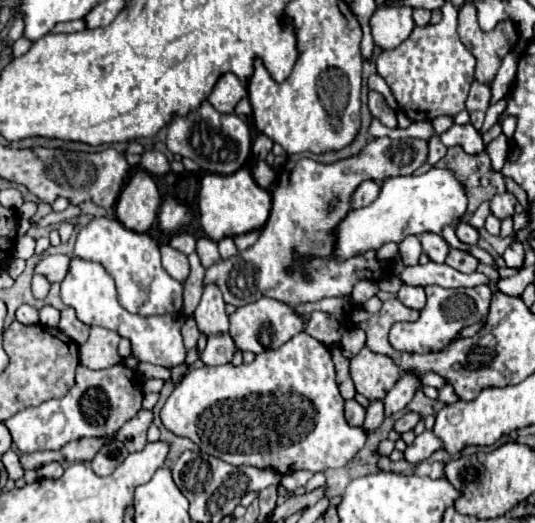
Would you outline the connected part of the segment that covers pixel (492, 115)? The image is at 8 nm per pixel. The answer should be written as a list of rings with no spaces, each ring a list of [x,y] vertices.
[[[500,100],[500,102],[496,102],[496,104],[492,104],[490,108],[488,108],[488,112],[486,112],[486,120],[484,120],[484,124],[482,124],[482,128],[478,130],[478,134],[484,134],[484,132],[488,132],[496,122],[498,122],[498,116],[500,116],[500,112],[504,110],[504,100]]]

